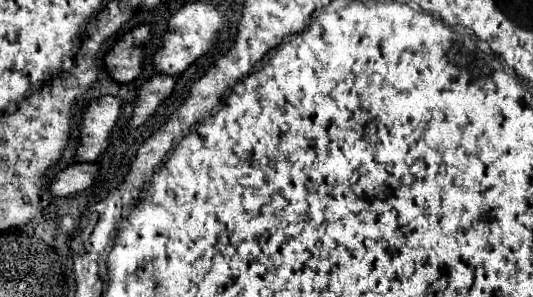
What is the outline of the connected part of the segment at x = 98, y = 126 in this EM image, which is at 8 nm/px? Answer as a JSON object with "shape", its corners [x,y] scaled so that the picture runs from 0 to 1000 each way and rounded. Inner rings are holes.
{"shape":[[[191,323],[173,337],[158,377],[154,418],[154,465],[146,498],[146,545],[180,545],[191,512],[206,485],[210,438],[229,384],[229,330],[221,323]]]}

